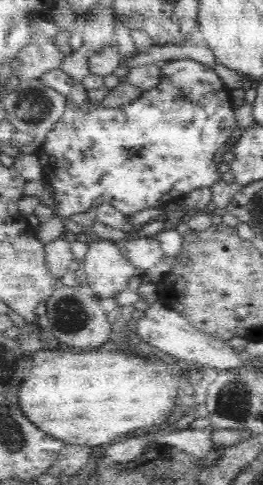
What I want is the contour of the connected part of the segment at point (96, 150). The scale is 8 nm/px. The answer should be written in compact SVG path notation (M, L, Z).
M193 59L169 60L164 62L160 68L162 76L155 87L152 87L151 90L144 90L138 99L115 108L107 108L99 103L91 104L91 102L87 102L87 90L83 88L83 84L67 75L60 67L49 69L47 73L41 75L40 80L47 87L53 88L65 96L65 111L63 115L54 123L45 140L33 148L37 158L39 158L39 162L41 162L42 179L51 188L51 193L55 200L53 209L56 216L68 218L74 214L85 213L89 208L99 207L103 203L111 205L125 217L133 216L147 208L172 208L174 203L181 197L191 193L191 191L205 187L210 188L218 180L221 180L222 174L217 170L215 153L217 153L219 147L225 145L231 133L238 129L237 121L234 118L236 109L233 107L233 102L231 102L229 88L221 82L219 75L215 73L213 68Z

